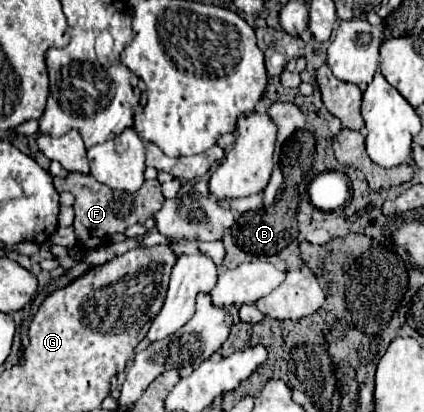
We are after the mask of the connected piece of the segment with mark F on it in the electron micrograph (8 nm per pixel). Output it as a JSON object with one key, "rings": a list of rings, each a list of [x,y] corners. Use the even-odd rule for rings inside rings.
{"rings":[[[68,173],[68,177],[64,177],[64,179],[54,177],[52,181],[54,181],[54,187],[56,187],[58,193],[70,191],[76,197],[76,203],[74,203],[74,211],[76,211],[74,233],[76,233],[78,247],[84,249],[84,251],[96,251],[106,243],[108,235],[112,237],[116,233],[124,233],[130,225],[144,223],[148,217],[154,217],[156,211],[164,203],[164,195],[160,191],[158,179],[146,181],[134,193],[114,191],[114,189],[104,187],[102,183],[98,183],[92,175],[84,175],[84,173]]]}

